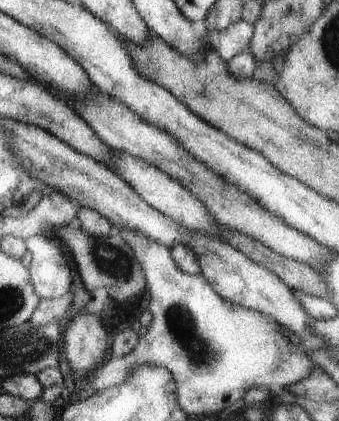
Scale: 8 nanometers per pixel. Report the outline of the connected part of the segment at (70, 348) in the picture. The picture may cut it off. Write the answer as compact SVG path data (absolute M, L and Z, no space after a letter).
M85 309L78 310L63 331L63 354L73 379L87 379L105 357L107 340L102 320Z

